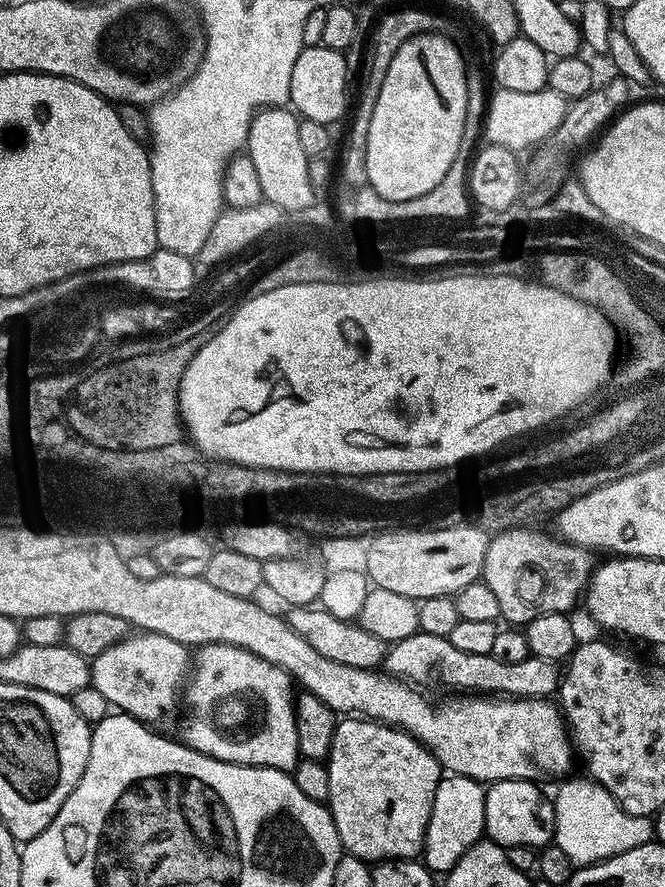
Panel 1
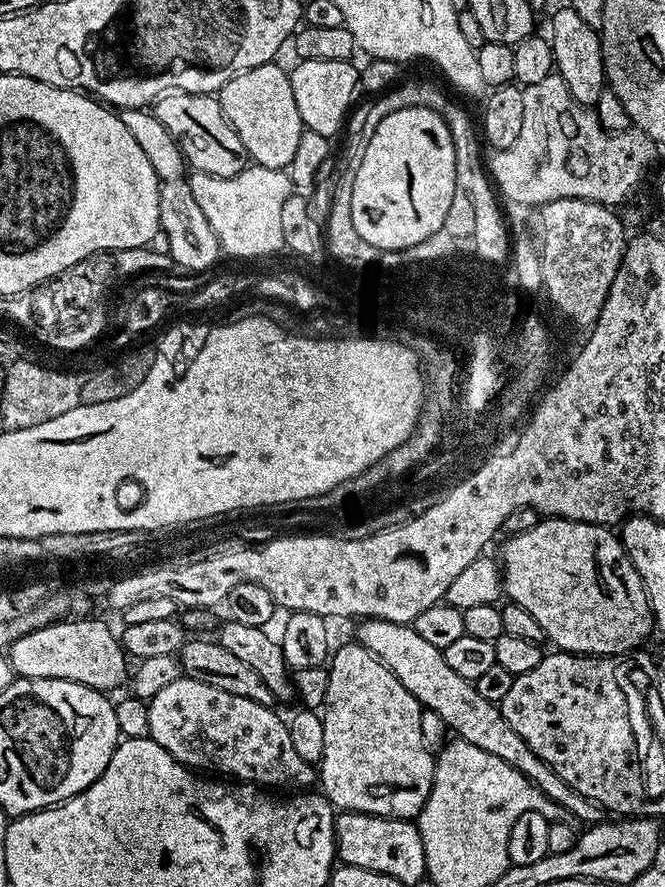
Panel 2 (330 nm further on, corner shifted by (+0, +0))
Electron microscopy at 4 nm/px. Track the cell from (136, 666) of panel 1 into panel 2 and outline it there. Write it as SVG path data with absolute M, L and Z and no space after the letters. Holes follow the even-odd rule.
M181 678L158 690L158 694L154 694L148 701L148 710L148 736L185 768L199 770L204 774L219 774L221 777L259 786L264 790L304 790L317 783L317 769L307 764L302 754L298 754L298 750L294 750L287 723L283 719L280 721L267 704L259 704L250 698L238 698L238 694L230 694L206 680Z

